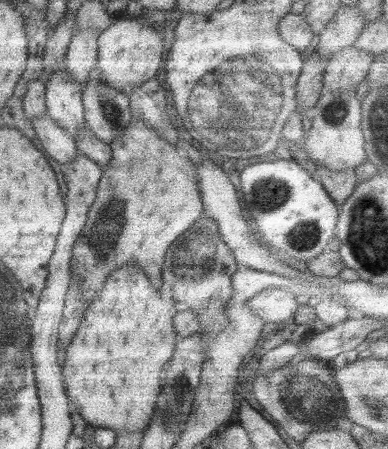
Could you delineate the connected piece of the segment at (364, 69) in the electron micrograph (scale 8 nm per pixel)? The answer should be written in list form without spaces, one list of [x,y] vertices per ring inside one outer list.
[[[353,45],[345,46],[327,59],[322,85],[330,91],[353,91],[366,77],[371,63],[372,54],[367,50],[359,50]]]

